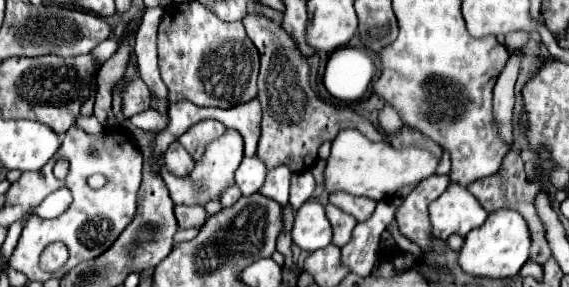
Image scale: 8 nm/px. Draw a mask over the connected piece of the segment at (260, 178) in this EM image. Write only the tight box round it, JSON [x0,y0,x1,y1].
[235,156,267,196]

